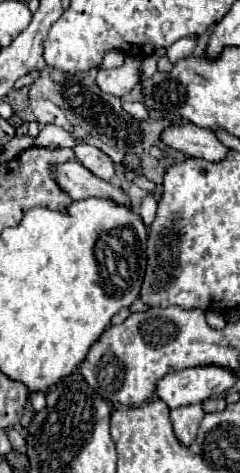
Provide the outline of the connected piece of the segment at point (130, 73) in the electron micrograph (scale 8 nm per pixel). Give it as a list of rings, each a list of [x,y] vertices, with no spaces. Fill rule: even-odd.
[[[128,57],[122,67],[100,69],[96,75],[96,85],[110,95],[124,97],[140,83],[140,61]]]

